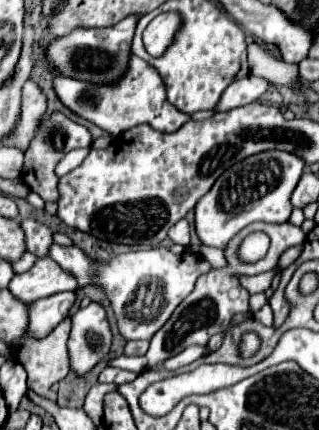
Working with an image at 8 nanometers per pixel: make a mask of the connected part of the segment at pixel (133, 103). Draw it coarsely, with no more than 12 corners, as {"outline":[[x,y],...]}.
{"outline":[[132,56],[118,86],[58,76],[72,112],[112,136],[190,120],[166,102],[158,72]]}

